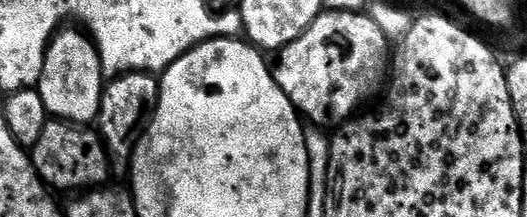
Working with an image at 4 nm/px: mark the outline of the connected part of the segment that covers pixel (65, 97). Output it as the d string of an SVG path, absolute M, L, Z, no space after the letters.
M59 30L46 48L42 76L36 90L44 97L47 116L75 125L90 125L97 120L104 76L102 62L93 38L85 30Z

